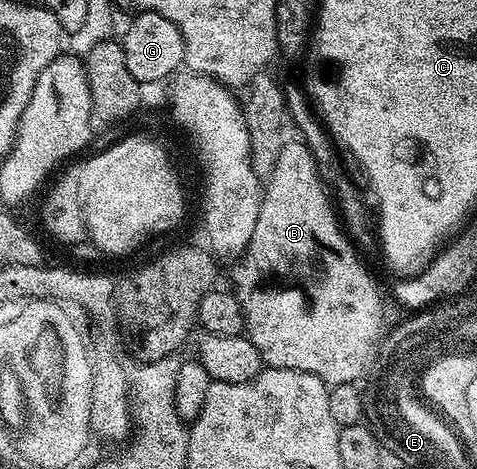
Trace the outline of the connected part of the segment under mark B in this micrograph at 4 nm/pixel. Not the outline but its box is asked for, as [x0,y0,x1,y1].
[233,142,383,382]

